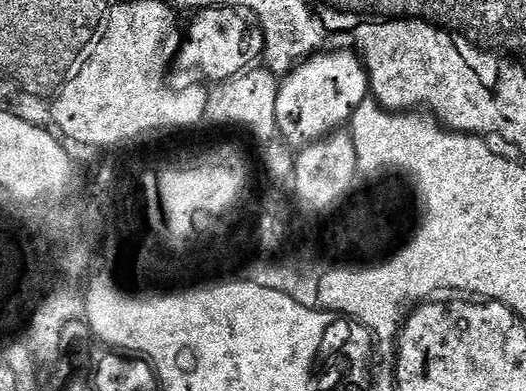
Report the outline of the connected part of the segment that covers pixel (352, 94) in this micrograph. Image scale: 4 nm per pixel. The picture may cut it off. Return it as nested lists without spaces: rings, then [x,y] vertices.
[[[350,49],[347,50],[335,50],[332,54],[323,54],[327,52],[315,52],[310,56],[312,58],[305,57],[298,63],[298,65],[290,71],[290,73],[284,75],[282,82],[280,83],[277,101],[275,107],[277,131],[280,137],[288,142],[294,148],[307,147],[308,145],[338,131],[341,127],[344,127],[349,121],[355,110],[359,108],[359,104],[370,97],[370,82],[368,80],[367,67],[363,64],[363,59],[359,57],[358,53],[352,52]]]

